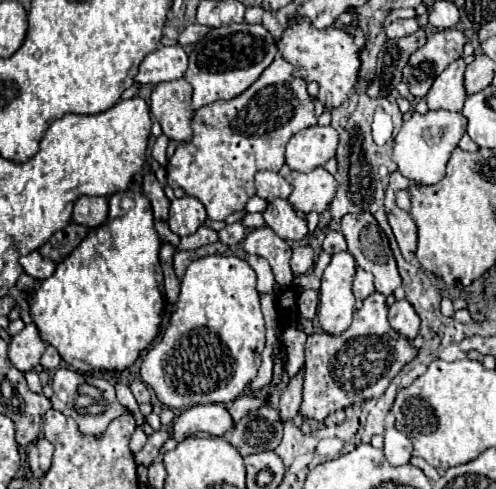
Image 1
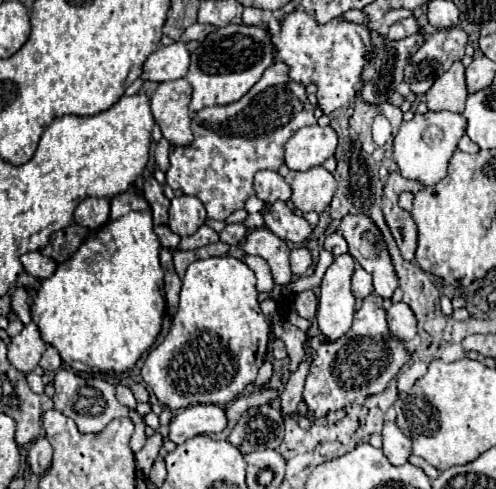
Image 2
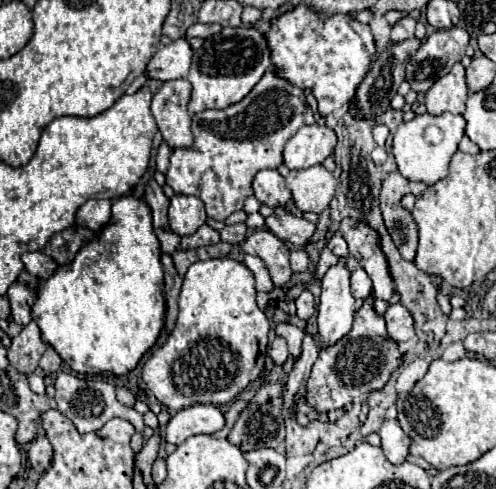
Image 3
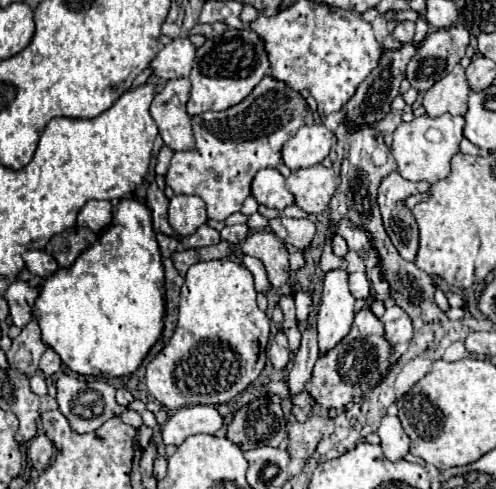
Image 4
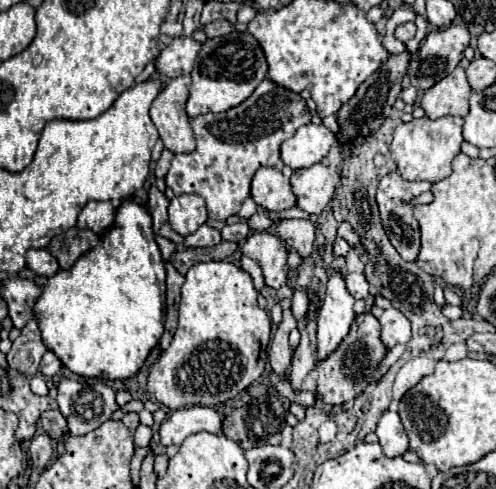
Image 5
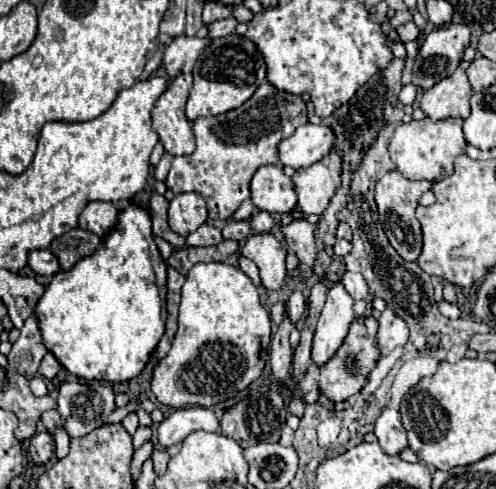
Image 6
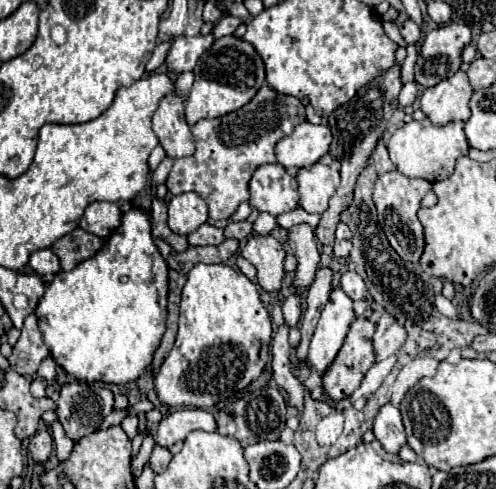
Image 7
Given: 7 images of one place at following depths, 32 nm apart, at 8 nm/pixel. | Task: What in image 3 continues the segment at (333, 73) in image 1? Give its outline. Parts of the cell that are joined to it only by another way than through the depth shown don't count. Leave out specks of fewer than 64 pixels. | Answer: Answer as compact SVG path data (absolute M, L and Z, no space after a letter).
M298 4L292 12L282 14L276 22L276 30L264 20L254 24L254 28L268 38L272 64L278 68L280 76L298 88L312 88L312 94L318 100L318 112L322 116L328 116L354 100L356 88L368 72L368 64L372 64L376 58L376 44L370 26L352 20L348 14L336 14L322 22L316 12L308 10L306 4Z

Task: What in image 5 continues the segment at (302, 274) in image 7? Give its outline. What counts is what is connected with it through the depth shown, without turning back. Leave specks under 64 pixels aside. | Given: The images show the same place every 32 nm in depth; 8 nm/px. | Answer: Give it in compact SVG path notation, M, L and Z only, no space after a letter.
M276 220L272 224L278 238L290 244L302 258L312 254L314 250L314 230L316 226L310 220Z

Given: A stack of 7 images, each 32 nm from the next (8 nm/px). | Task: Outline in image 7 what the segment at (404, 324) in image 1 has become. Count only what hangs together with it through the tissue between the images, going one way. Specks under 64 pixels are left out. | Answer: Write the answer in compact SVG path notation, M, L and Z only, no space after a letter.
M384 312L382 318L378 320L378 328L374 334L376 362L394 354L404 344L404 340L406 340L404 326L398 320L392 320L392 316L388 316L388 312Z

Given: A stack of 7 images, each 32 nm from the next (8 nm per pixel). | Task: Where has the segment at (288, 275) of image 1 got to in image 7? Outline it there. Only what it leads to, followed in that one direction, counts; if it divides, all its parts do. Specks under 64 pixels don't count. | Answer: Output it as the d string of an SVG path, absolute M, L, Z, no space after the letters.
M252 236L240 254L250 260L258 270L258 284L266 292L278 292L284 278L284 246L272 236Z

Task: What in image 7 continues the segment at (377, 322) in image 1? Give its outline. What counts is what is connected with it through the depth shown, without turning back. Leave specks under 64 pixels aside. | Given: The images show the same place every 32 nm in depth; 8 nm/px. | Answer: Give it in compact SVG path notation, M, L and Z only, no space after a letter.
M356 318L352 322L336 360L328 366L328 372L322 374L322 388L332 400L352 396L352 392L362 384L366 372L374 366L374 332L376 324L368 318Z

